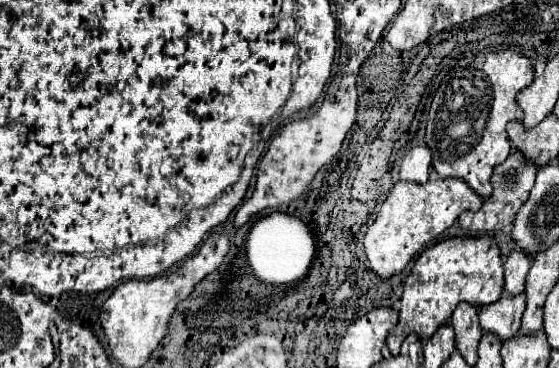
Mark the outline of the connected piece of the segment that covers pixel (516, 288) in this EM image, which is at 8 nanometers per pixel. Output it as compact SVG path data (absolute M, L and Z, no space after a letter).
M513 250L505 262L505 292L517 296L525 290L525 276L531 268L531 258L521 250Z

